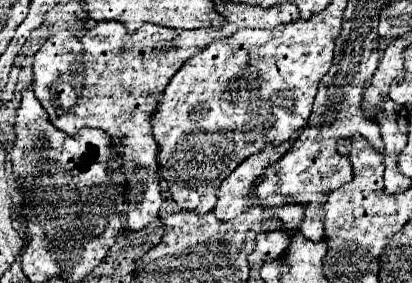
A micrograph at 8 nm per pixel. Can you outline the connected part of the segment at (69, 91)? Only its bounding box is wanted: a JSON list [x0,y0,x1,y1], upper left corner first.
[59,82,77,110]

